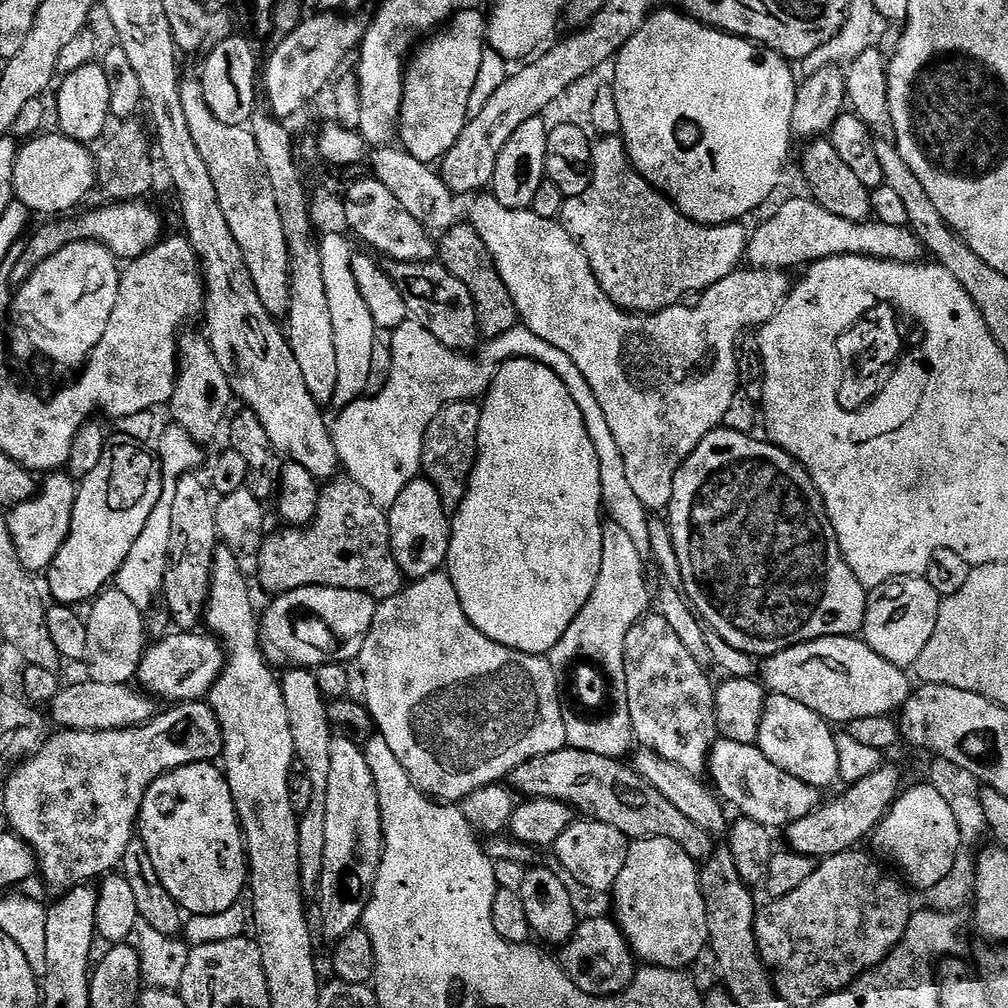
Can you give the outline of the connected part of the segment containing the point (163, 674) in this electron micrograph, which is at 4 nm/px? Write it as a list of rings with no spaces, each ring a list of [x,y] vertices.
[[[196,630],[170,632],[161,635],[153,648],[152,645],[145,647],[140,668],[136,671],[139,687],[157,701],[169,700],[167,703],[172,706],[203,701],[224,669],[226,651],[223,643],[211,634],[199,636]]]

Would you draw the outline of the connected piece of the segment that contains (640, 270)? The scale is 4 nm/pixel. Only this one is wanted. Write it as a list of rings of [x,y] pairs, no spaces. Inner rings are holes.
[[[601,136],[593,143],[592,181],[590,182],[590,186],[586,190],[586,194],[570,196],[565,199],[564,208],[561,210],[558,220],[559,223],[564,225],[564,229],[570,234],[570,238],[574,238],[578,241],[580,248],[586,254],[586,258],[590,262],[592,272],[598,278],[598,282],[606,295],[609,296],[619,308],[623,308],[626,312],[634,312],[637,314],[651,314],[653,312],[661,312],[667,308],[675,308],[683,301],[680,300],[683,296],[693,295],[692,297],[695,297],[697,294],[704,293],[710,286],[722,282],[722,278],[726,278],[729,274],[737,271],[737,269],[741,267],[742,261],[746,256],[748,237],[750,235],[749,229],[744,229],[743,227],[745,225],[740,222],[709,226],[706,224],[699,224],[683,216],[658,189],[654,186],[650,186],[650,182],[646,182],[646,178],[642,178],[642,174],[638,174],[638,170],[630,162],[628,151],[620,136]]]

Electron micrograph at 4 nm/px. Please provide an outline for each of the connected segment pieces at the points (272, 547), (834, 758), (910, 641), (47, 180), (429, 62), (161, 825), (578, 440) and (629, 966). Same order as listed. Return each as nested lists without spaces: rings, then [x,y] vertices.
[[[347,474],[337,475],[335,478],[327,481],[321,487],[320,497],[318,498],[318,514],[311,520],[305,528],[289,528],[285,527],[284,532],[280,532],[277,536],[269,535],[265,539],[263,546],[260,548],[260,555],[255,561],[256,576],[260,579],[260,584],[266,591],[271,594],[279,594],[282,592],[293,592],[299,588],[309,588],[310,586],[318,586],[319,588],[345,588],[346,590],[358,590],[365,592],[368,596],[372,596],[377,602],[386,598],[394,598],[394,594],[404,591],[406,587],[406,577],[401,572],[398,562],[392,553],[392,539],[390,538],[390,526],[388,525],[388,513],[385,509],[377,506],[370,498],[370,494],[366,494],[366,490],[362,490],[362,486],[358,486],[358,482],[354,482]]]
[[[769,695],[762,710],[762,726],[758,730],[756,744],[778,766],[778,770],[786,770],[786,774],[794,774],[802,782],[812,788],[825,790],[832,783],[840,780],[838,766],[837,733],[833,725],[820,717],[814,710],[807,709],[800,702],[791,698]]]
[[[900,576],[896,580],[887,580],[882,586],[868,592],[868,605],[864,615],[862,639],[872,647],[878,655],[903,670],[911,669],[918,662],[922,650],[926,650],[926,642],[934,638],[934,626],[938,626],[938,610],[942,597],[924,576]]]
[[[63,134],[56,136],[37,135],[29,139],[28,144],[19,149],[14,162],[12,171],[12,191],[15,199],[19,203],[25,204],[29,212],[39,214],[39,212],[52,212],[48,214],[68,214],[76,208],[88,195],[92,196],[94,189],[97,187],[96,181],[96,158],[95,155],[83,143],[70,139]]]
[[[467,8],[457,12],[447,27],[437,31],[429,39],[433,40],[428,45],[425,43],[407,61],[404,70],[398,140],[404,151],[423,164],[435,165],[443,160],[470,119],[468,103],[476,92],[476,83],[484,68],[488,22],[485,13]]]
[[[215,763],[191,764],[182,766],[178,770],[168,772],[165,776],[159,776],[155,782],[148,788],[148,793],[144,796],[144,801],[140,807],[140,819],[138,821],[138,836],[143,840],[144,845],[148,847],[150,862],[154,862],[154,870],[158,870],[158,878],[162,886],[176,899],[177,904],[185,913],[192,916],[205,916],[206,914],[218,914],[222,910],[230,910],[241,903],[240,895],[245,895],[246,885],[249,883],[248,858],[244,851],[244,833],[240,830],[240,819],[236,816],[236,807],[234,798],[230,794],[228,780],[224,777],[223,771]]]
[[[508,360],[501,364],[480,404],[476,465],[470,474],[466,498],[462,498],[462,506],[458,506],[458,510],[450,520],[452,533],[448,543],[446,571],[454,582],[454,590],[458,590],[458,602],[462,602],[462,610],[466,610],[466,618],[470,618],[472,625],[482,630],[486,638],[507,648],[531,656],[544,656],[549,653],[566,634],[570,622],[574,622],[582,606],[586,606],[590,594],[594,594],[594,582],[598,582],[598,574],[602,570],[602,530],[605,525],[602,519],[603,503],[602,474],[598,470],[598,454],[594,454],[594,442],[590,442],[590,434],[586,434],[586,422],[582,422],[582,410],[578,410],[578,402],[570,398],[570,390],[566,390],[562,378],[558,378],[554,370],[533,360]]]
[[[592,916],[589,920],[581,919],[576,925],[574,934],[559,949],[558,963],[564,972],[570,978],[570,982],[574,982],[574,986],[578,986],[578,990],[582,990],[591,996],[618,996],[627,990],[632,981],[636,979],[638,971],[638,961],[632,954],[632,947],[628,944],[628,939],[624,937],[624,932],[616,923],[615,919],[604,916]]]

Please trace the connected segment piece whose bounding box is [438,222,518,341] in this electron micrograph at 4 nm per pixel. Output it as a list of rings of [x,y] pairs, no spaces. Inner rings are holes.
[[[458,222],[453,228],[449,228],[438,240],[438,262],[458,282],[466,285],[466,290],[470,290],[470,298],[474,298],[474,306],[478,314],[480,323],[480,334],[485,341],[498,338],[506,334],[506,330],[517,327],[518,317],[514,298],[510,298],[510,290],[506,290],[506,282],[498,274],[494,266],[494,258],[490,250],[486,250],[486,242],[478,238],[478,230],[467,222]]]

